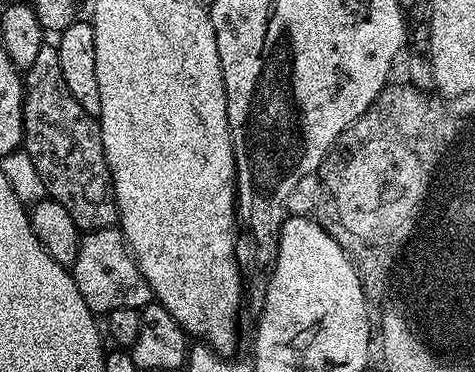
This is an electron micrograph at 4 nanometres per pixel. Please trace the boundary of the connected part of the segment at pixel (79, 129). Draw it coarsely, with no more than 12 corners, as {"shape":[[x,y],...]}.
{"shape":[[56,44],[24,70],[23,149],[78,230],[118,224],[98,118]]}

